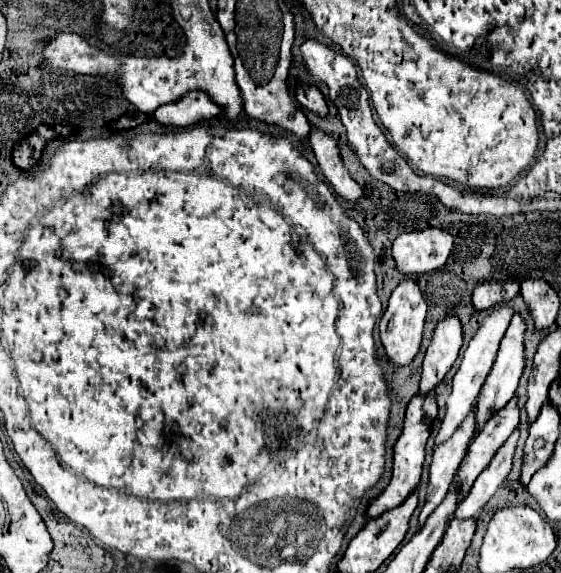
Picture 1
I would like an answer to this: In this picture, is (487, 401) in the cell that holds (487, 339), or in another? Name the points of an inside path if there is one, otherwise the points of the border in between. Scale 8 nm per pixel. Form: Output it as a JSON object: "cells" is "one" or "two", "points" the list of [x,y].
{"cells":"two","points":[[472,412],[481,387],[493,368],[501,341],[514,314]]}

